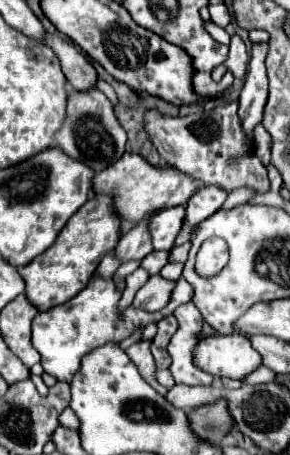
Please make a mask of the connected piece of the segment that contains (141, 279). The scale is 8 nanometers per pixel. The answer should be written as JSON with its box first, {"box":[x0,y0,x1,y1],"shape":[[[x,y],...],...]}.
{"box":[118,269,148,309],"shape":[[[136,269],[134,273],[130,273],[128,277],[126,277],[126,289],[124,289],[124,293],[122,293],[122,299],[118,301],[118,309],[126,309],[130,303],[132,303],[132,299],[134,299],[134,295],[136,295],[136,291],[148,281],[148,273],[146,273],[146,269]]]}

